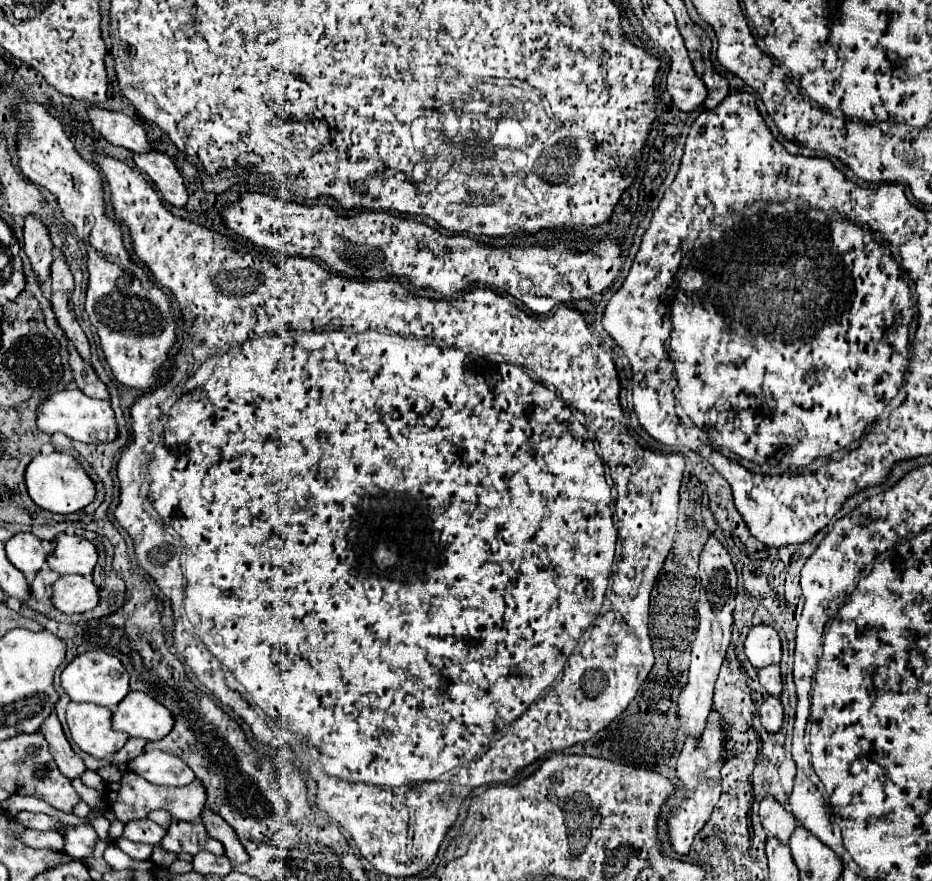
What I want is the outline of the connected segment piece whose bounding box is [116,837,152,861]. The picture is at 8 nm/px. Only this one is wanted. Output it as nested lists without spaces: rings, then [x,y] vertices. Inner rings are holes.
[[[120,837],[116,845],[118,845],[126,855],[130,855],[130,859],[134,859],[134,861],[144,861],[144,859],[150,859],[150,855],[152,855],[152,847],[150,847],[150,845],[132,843],[132,841],[124,839],[124,837]]]

